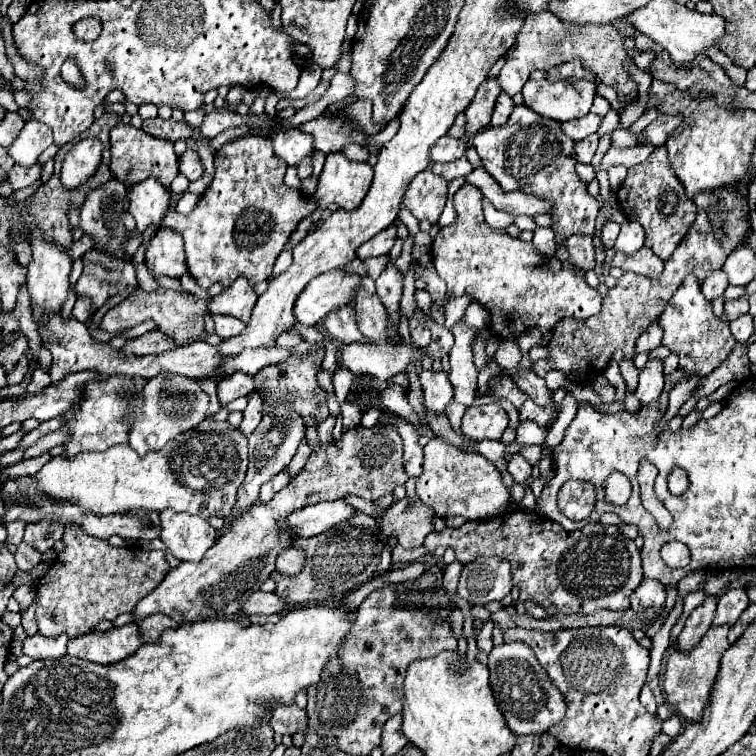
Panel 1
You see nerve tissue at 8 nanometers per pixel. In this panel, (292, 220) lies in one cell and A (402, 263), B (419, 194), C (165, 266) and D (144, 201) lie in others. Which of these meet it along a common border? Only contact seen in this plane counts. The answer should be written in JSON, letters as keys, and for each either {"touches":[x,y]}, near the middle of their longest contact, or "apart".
{"A":"apart","B":"apart","C":{"touches":[183,243]},"D":{"touches":[163,218]}}

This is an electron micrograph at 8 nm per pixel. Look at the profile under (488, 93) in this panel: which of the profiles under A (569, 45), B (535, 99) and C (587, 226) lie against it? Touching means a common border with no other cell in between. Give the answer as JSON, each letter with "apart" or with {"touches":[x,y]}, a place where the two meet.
{"A":{"touches":[499,84]},"B":"apart","C":{"touches":[479,130]}}

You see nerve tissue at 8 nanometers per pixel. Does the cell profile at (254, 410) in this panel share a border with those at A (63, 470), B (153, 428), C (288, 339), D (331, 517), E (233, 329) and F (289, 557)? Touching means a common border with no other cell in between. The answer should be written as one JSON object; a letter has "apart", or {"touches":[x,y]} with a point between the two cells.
{"A":{"touches":[242,433]},"B":"apart","C":"apart","D":"apart","E":"apart","F":"apart"}

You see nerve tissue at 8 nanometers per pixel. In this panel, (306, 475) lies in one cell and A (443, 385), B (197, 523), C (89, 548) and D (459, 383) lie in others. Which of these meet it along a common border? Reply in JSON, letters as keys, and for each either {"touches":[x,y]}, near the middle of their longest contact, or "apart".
{"A":"apart","B":{"touches":[204,555]},"C":{"touches":[151,590]},"D":"apart"}

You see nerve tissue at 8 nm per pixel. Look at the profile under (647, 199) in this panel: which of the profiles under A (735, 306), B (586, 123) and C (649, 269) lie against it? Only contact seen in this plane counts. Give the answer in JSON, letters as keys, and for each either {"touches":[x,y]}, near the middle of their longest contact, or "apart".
{"A":"apart","B":"apart","C":{"touches":[654,252]}}

